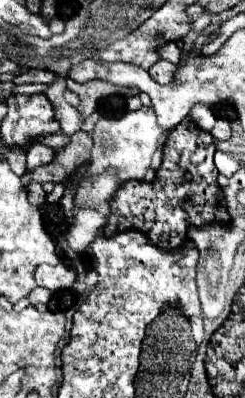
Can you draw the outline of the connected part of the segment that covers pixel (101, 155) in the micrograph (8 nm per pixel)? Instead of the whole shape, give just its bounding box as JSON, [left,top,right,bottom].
[86,108,162,186]

